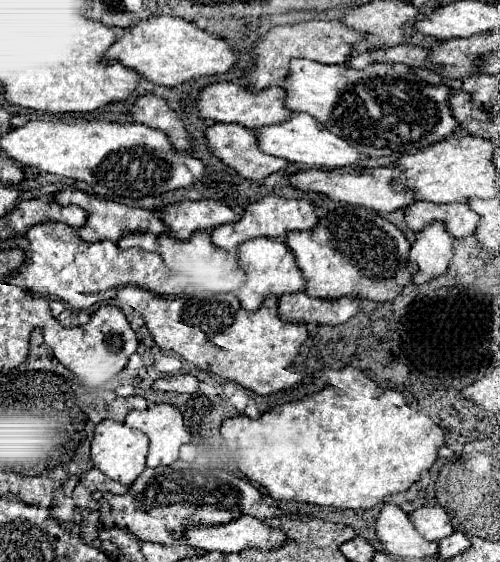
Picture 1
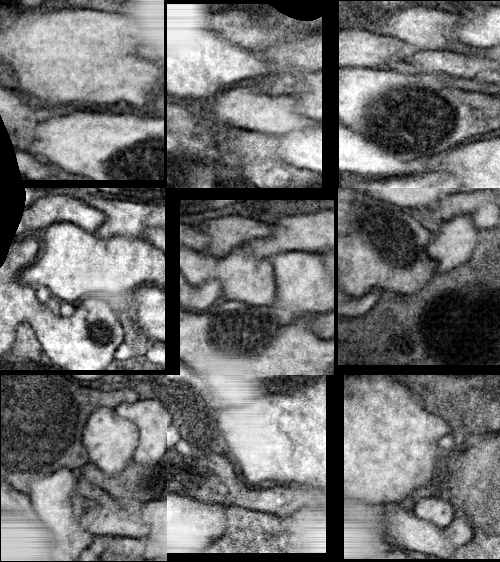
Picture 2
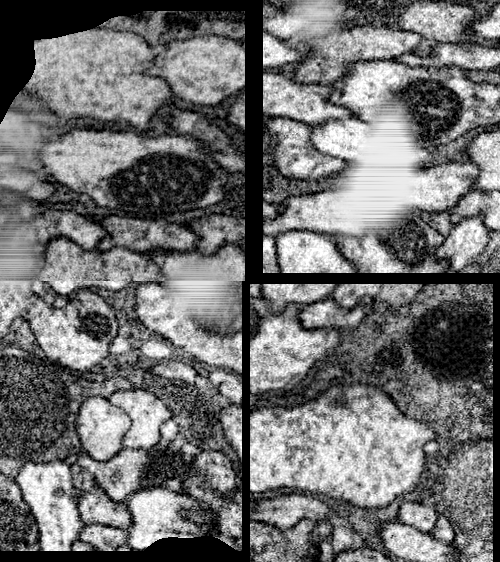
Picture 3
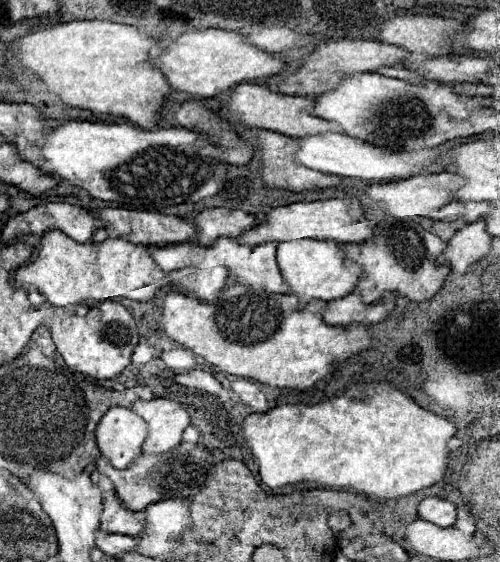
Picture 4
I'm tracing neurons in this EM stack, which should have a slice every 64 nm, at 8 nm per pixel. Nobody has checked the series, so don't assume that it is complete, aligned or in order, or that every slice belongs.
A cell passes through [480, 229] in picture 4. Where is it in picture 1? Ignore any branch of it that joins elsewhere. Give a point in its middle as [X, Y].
[433, 250]

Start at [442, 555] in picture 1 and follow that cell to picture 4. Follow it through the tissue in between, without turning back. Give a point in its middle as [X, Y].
[465, 522]

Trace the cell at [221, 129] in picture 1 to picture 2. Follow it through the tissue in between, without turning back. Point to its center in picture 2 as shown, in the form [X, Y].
[257, 156]

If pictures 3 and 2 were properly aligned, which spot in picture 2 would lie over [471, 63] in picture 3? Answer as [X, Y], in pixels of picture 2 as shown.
[465, 72]

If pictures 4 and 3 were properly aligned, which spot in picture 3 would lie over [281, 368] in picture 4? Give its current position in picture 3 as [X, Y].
[262, 372]

